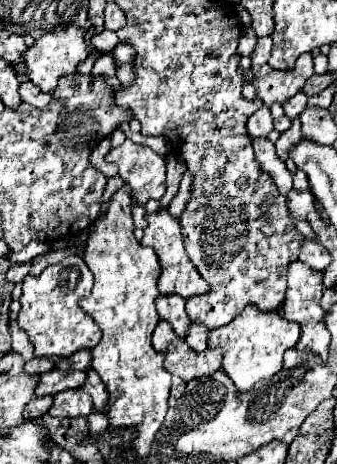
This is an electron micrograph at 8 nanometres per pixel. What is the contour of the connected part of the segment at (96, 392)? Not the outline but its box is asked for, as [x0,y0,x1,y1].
[81,369,107,411]

